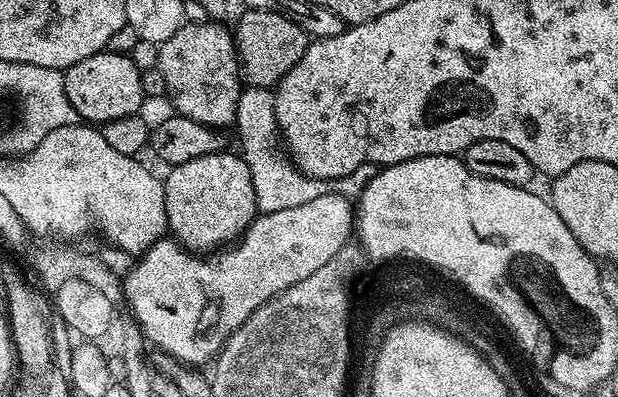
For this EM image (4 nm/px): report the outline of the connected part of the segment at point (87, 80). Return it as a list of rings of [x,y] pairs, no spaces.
[[[104,52],[89,56],[89,60],[81,60],[65,71],[63,83],[69,104],[73,104],[84,123],[102,124],[140,113],[139,105],[145,102],[145,95],[141,88],[141,70],[135,67],[133,59],[125,54]]]

